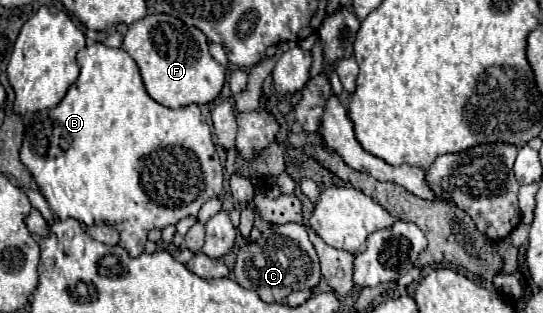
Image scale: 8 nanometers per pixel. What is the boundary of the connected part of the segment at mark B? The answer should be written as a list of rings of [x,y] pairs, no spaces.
[[[88,44],[86,48],[82,48],[78,52],[78,66],[80,66],[80,76],[78,80],[70,86],[68,94],[62,98],[62,102],[54,108],[48,110],[38,110],[34,114],[28,114],[26,118],[26,132],[24,132],[24,142],[20,148],[20,162],[26,166],[26,170],[32,174],[34,182],[38,184],[42,196],[48,200],[50,208],[54,210],[54,214],[60,220],[66,218],[74,218],[84,226],[92,226],[96,222],[106,222],[110,226],[114,226],[120,232],[120,246],[126,248],[126,252],[136,258],[138,254],[144,252],[144,244],[146,244],[146,236],[150,230],[154,228],[166,228],[168,224],[178,224],[178,220],[188,218],[188,216],[196,216],[200,206],[204,202],[208,202],[214,196],[220,196],[222,192],[222,180],[224,180],[224,172],[222,172],[222,164],[220,158],[216,154],[216,146],[212,142],[212,132],[210,126],[206,122],[206,118],[202,116],[200,108],[196,104],[172,110],[166,108],[162,104],[158,104],[156,100],[152,100],[142,84],[140,72],[136,62],[126,54],[126,50],[122,48],[110,48],[104,44]]]

